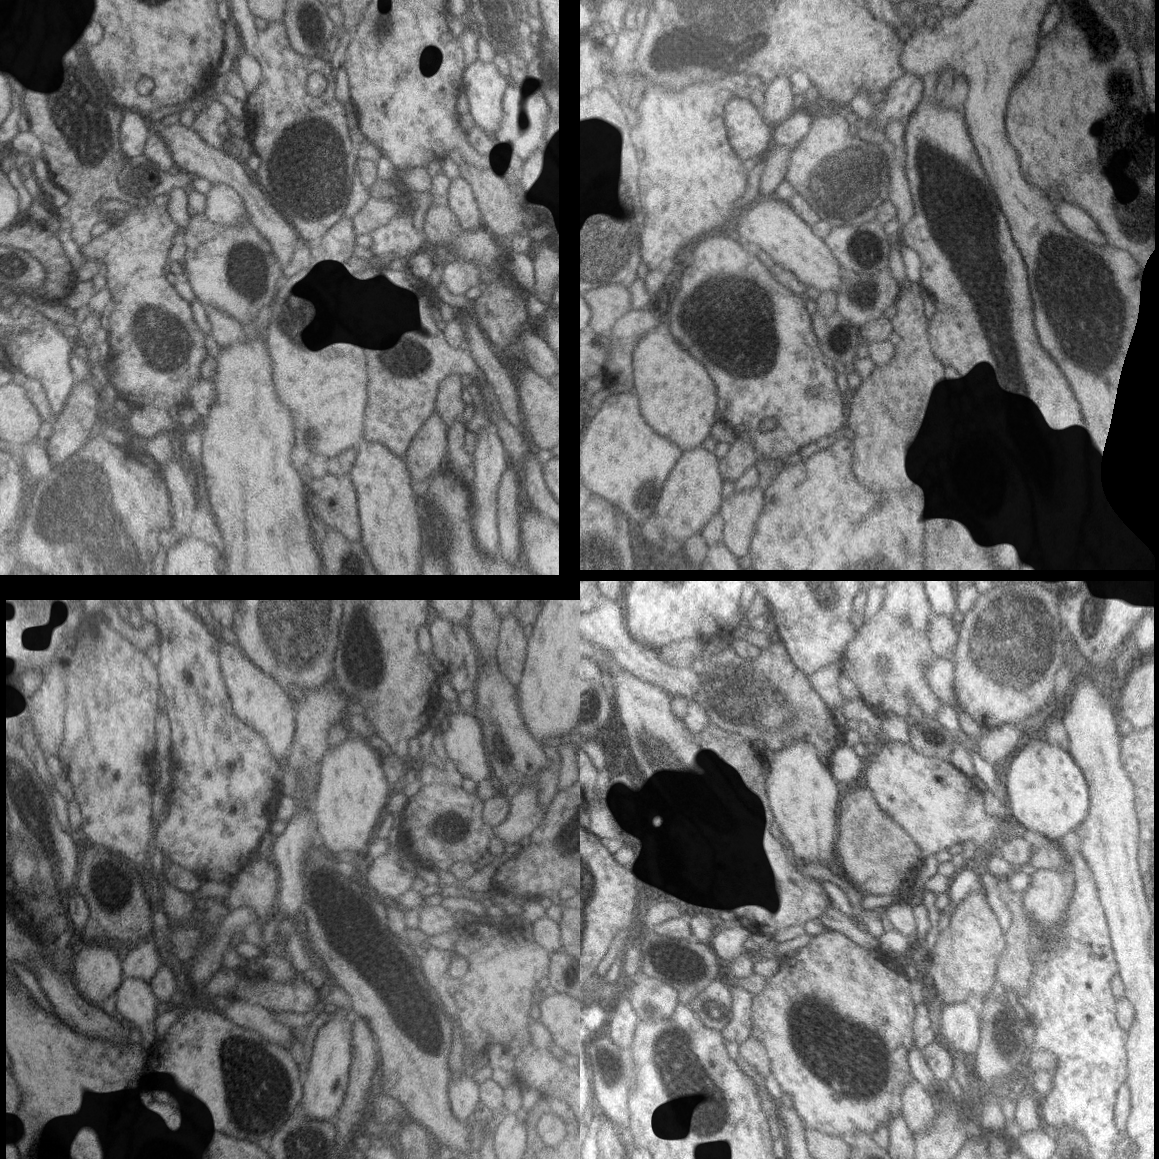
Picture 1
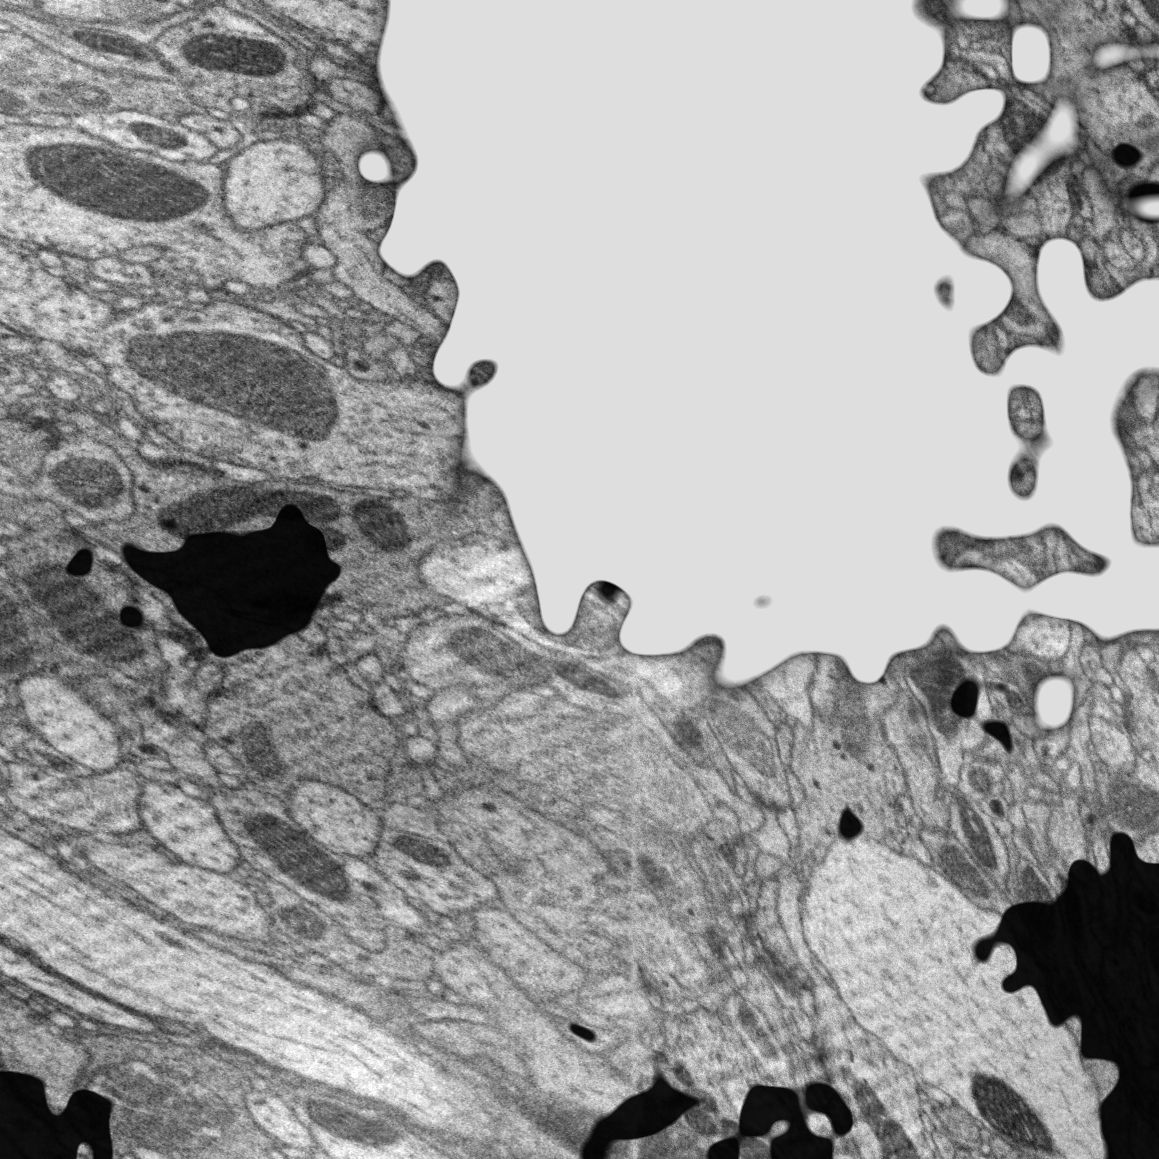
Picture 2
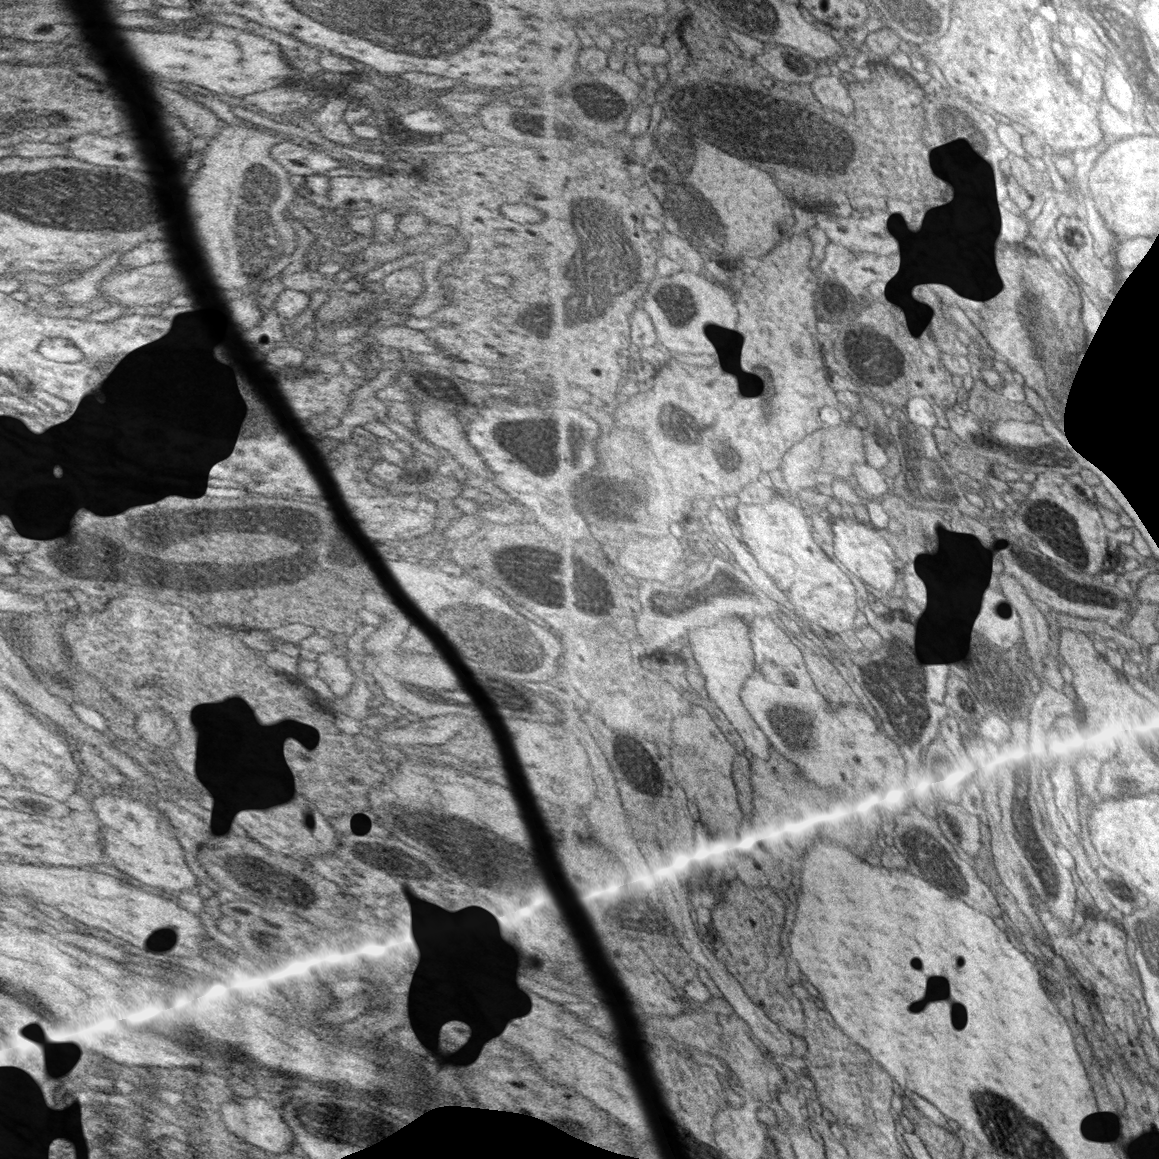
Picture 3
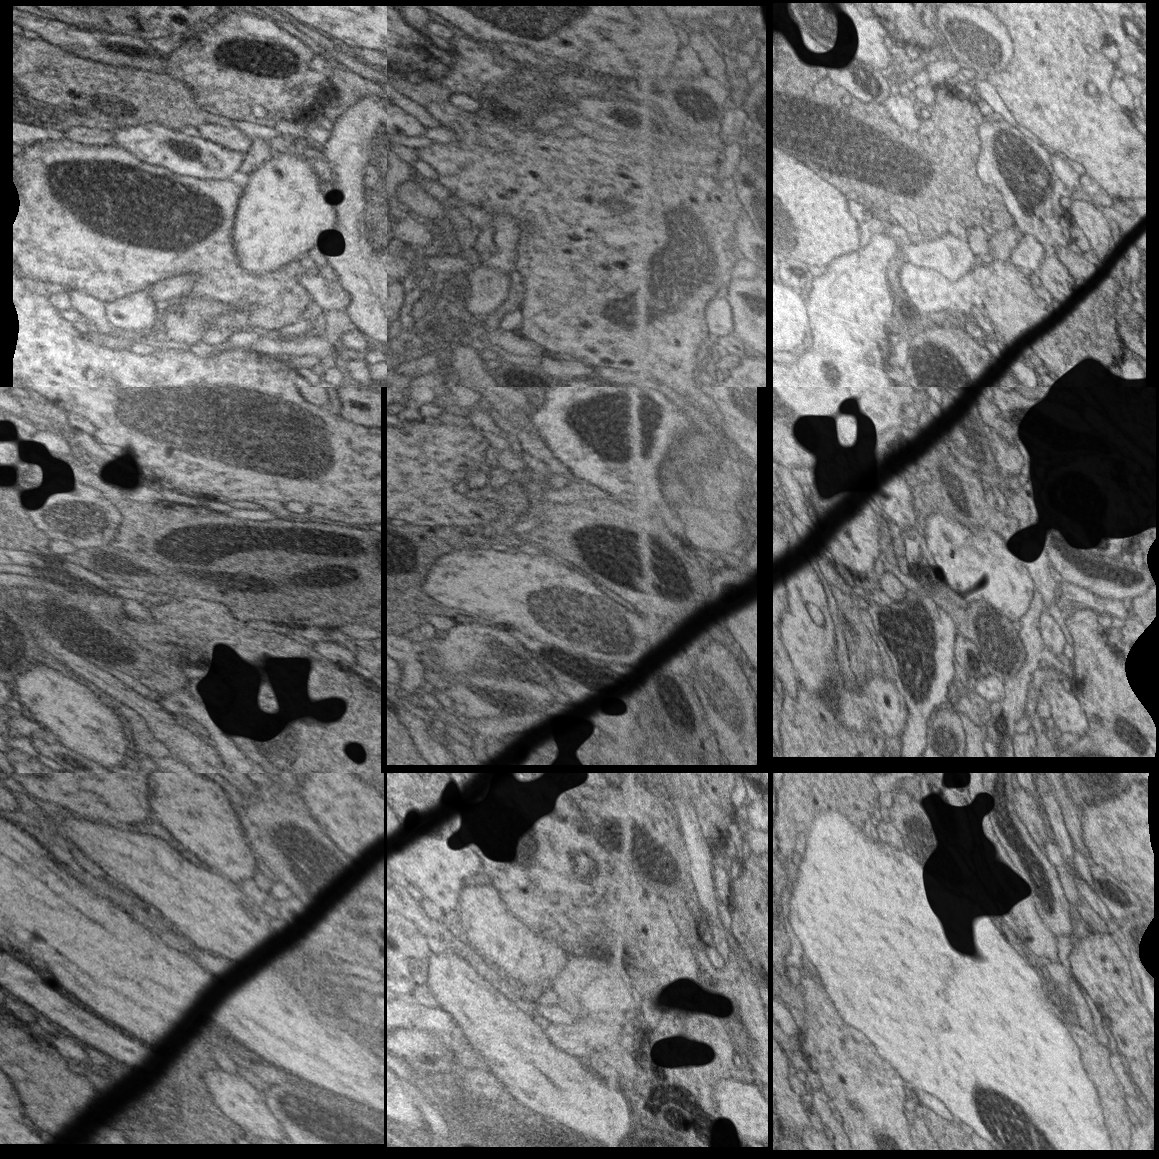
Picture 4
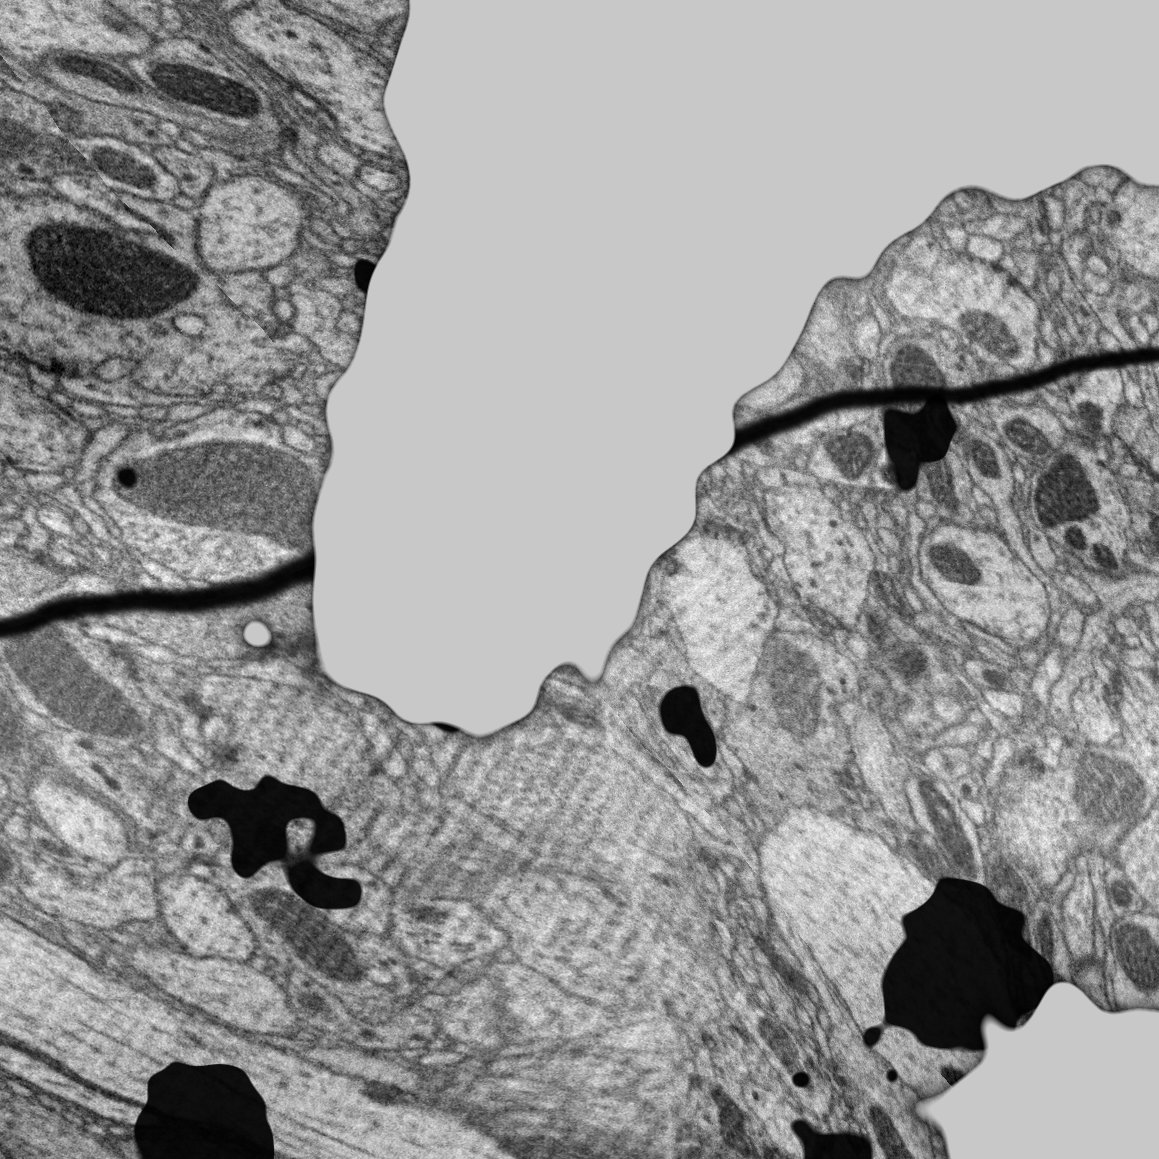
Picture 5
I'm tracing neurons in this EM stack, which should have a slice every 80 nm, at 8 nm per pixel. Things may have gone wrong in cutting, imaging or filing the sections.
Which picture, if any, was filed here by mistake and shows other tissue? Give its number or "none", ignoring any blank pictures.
1

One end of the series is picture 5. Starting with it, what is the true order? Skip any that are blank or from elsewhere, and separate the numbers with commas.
5, 2, 4, 3

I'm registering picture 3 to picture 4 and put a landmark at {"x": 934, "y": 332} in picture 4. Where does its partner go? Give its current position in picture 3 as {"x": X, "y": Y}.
{"x": 862, "y": 309}

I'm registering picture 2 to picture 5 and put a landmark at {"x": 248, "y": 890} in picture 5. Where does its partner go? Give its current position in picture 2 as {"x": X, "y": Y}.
{"x": 242, "y": 811}

